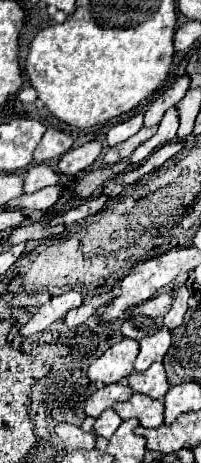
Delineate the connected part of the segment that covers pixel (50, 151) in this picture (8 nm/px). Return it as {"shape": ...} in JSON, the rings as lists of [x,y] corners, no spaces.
{"shape":[[[47,128],[47,132],[43,134],[41,142],[33,152],[33,162],[41,164],[51,158],[61,158],[71,148],[71,144],[73,144],[73,138],[69,134],[59,132],[55,128]]]}

